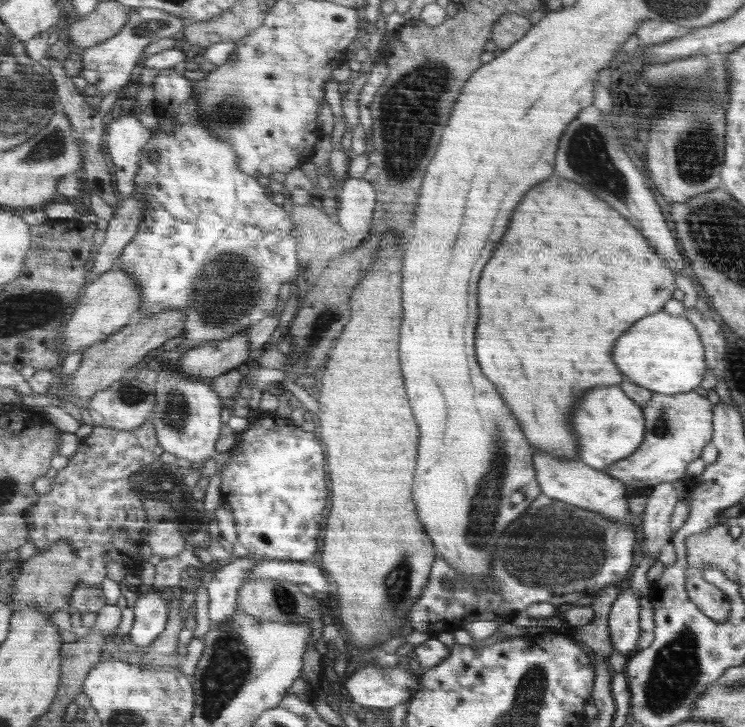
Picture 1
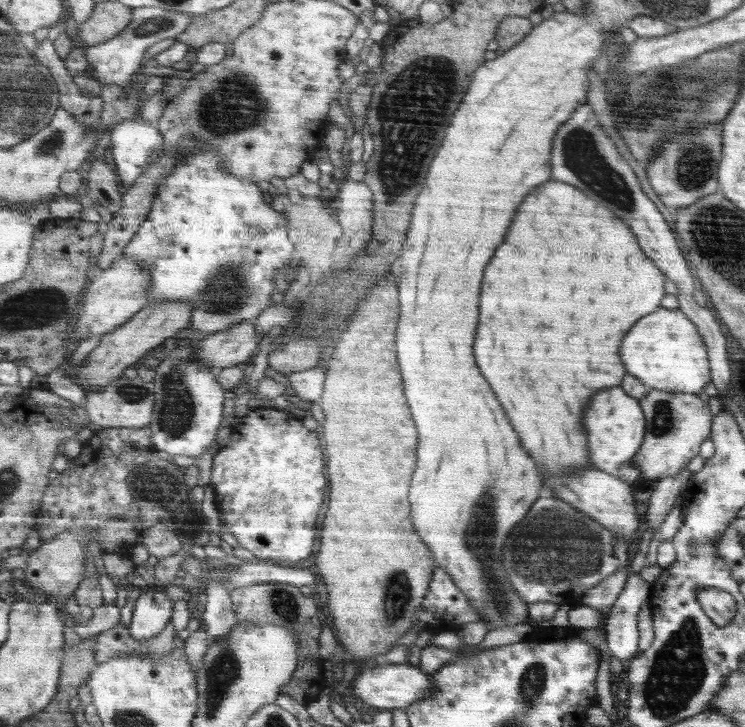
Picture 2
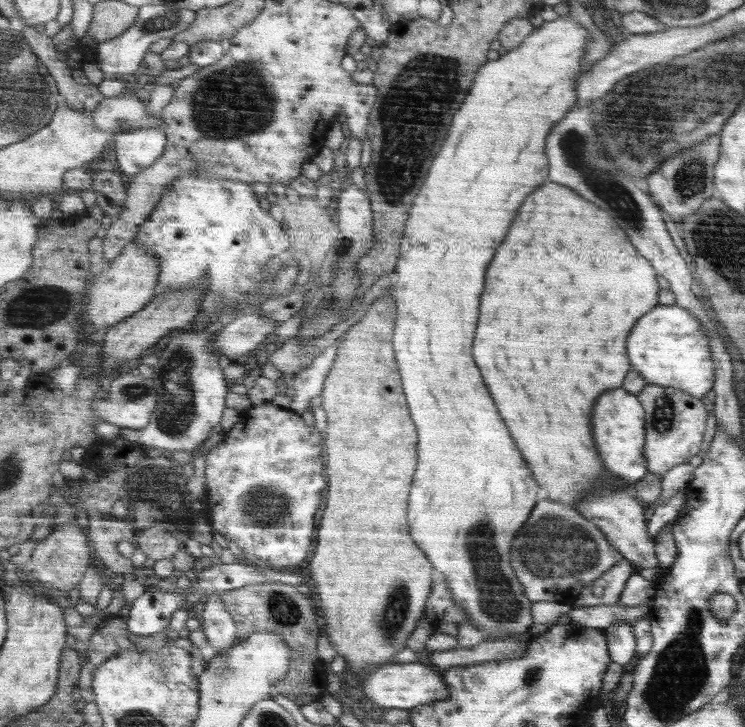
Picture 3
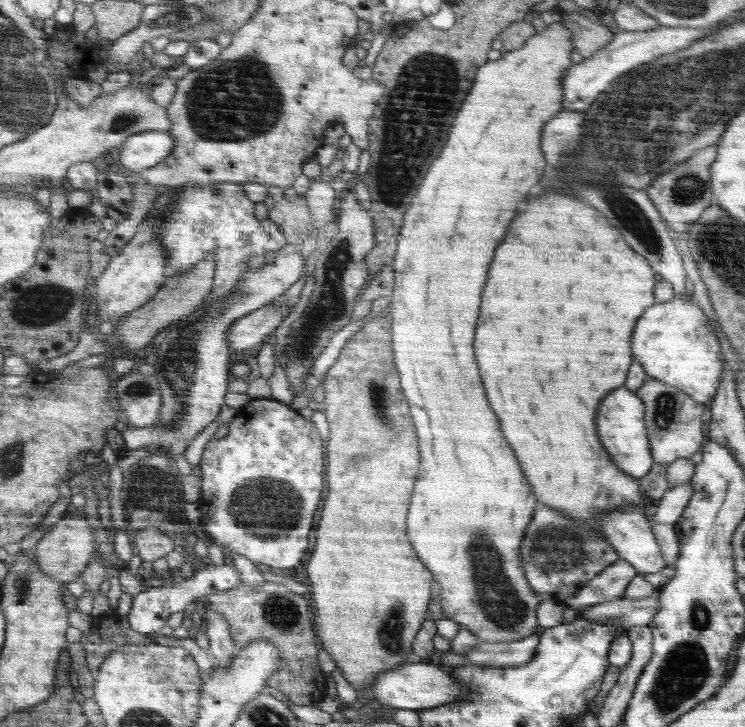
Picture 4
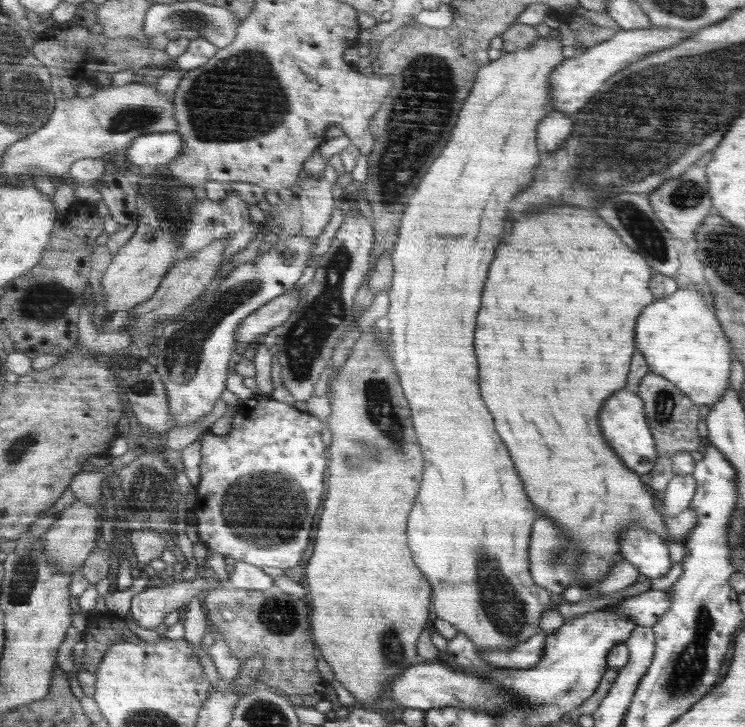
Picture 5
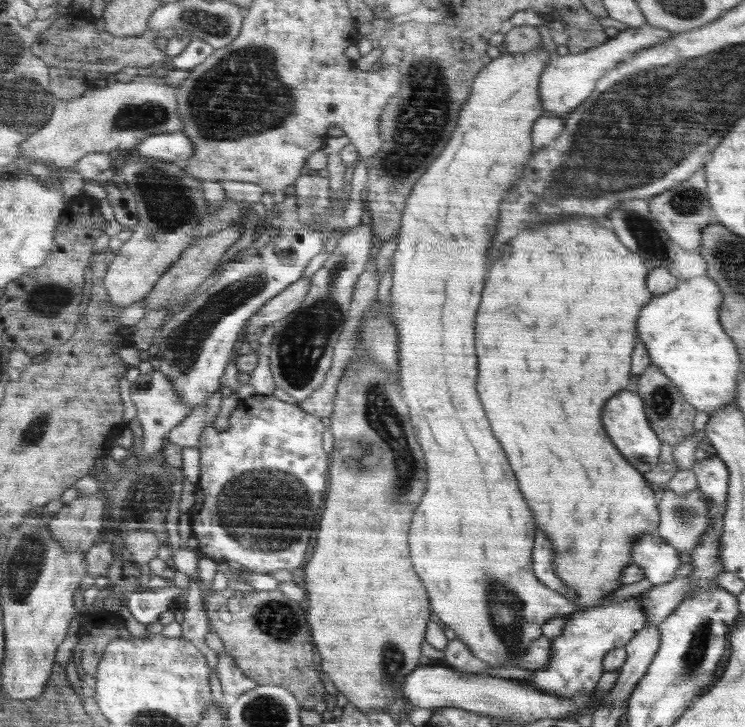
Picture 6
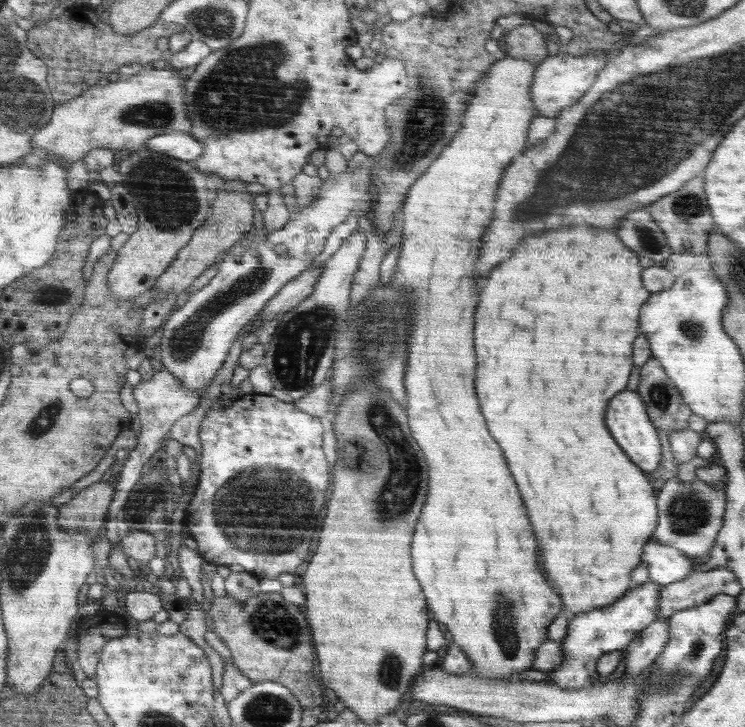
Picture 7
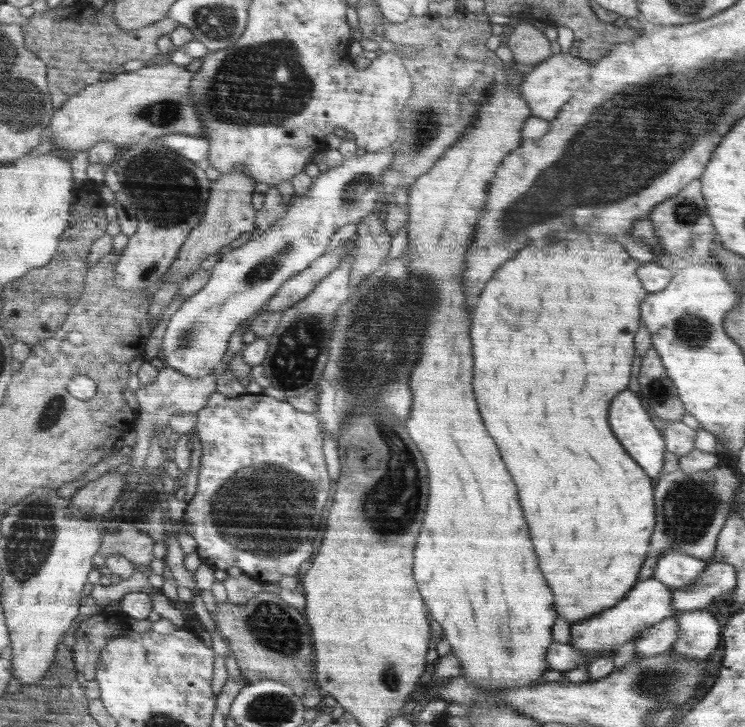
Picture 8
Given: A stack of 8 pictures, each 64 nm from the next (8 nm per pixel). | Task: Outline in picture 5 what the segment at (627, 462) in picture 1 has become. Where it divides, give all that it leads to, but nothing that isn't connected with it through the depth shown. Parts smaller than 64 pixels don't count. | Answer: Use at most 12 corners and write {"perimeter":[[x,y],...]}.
{"perimeter":[[655,372],[636,393],[658,456],[698,448],[699,406]]}

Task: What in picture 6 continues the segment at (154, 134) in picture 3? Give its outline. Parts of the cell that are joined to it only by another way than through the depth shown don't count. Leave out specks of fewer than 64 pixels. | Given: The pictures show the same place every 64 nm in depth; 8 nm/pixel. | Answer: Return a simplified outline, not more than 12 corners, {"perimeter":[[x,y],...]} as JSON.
{"perimeter":[[181,131],[152,136],[137,146],[146,159],[184,163],[194,145]]}

